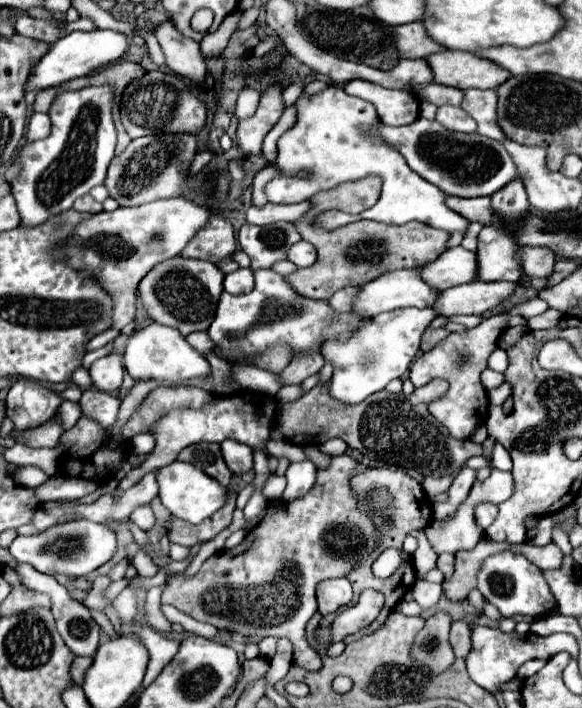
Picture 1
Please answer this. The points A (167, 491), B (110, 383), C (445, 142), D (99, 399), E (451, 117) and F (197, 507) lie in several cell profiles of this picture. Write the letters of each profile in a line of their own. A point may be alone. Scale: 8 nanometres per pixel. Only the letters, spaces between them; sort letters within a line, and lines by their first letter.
A F
B
C
D
E

